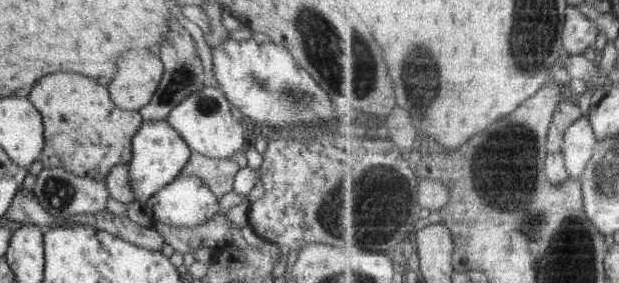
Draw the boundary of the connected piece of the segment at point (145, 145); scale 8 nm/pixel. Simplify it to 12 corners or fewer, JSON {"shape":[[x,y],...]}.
{"shape":[[167,119],[132,138],[129,181],[145,203],[171,183],[191,150]]}

